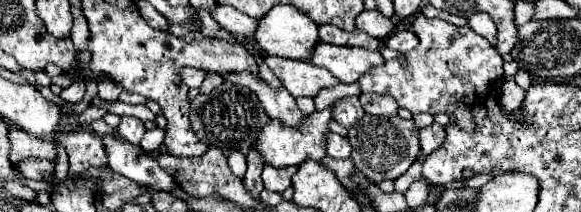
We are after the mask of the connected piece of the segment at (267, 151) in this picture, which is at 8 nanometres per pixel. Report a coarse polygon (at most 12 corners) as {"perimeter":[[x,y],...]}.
{"perimeter":[[331,110],[301,130],[269,122],[255,142],[265,164],[285,168],[325,156]]}

